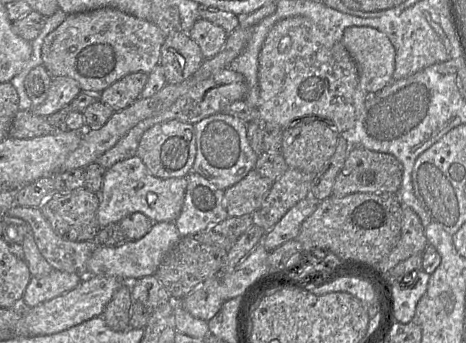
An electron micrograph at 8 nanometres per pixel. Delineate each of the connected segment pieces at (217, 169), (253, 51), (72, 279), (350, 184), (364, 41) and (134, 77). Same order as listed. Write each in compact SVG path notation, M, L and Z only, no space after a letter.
M220 112L203 118L194 124L194 128L196 157L192 171L205 177L217 188L225 190L239 182L254 169L258 154L249 143L245 121Z
M268 16L262 19L259 23L255 24L250 29L251 36L246 47L228 67L237 73L240 73L245 78L247 92L243 100L250 107L255 108L255 110L259 100L259 54L267 34L277 22L279 22L277 21L277 18Z
M53 269L49 274L42 277L32 276L25 289L21 306L23 308L35 307L73 290L82 280L83 277L76 273L57 269Z
M352 146L335 178L332 195L352 193L398 193L402 165L391 154Z
M351 26L346 28L342 43L357 65L366 93L377 92L393 81L395 48L383 32L374 27Z
M134 72L125 75L104 89L98 99L110 106L114 112L123 110L140 98L140 94L148 81L149 73Z

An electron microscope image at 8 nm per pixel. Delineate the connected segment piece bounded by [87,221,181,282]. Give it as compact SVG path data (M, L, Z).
M154 222L150 231L138 240L126 240L118 246L98 246L87 262L87 276L113 276L123 282L131 282L154 275L165 254L180 238L181 235L174 222Z

